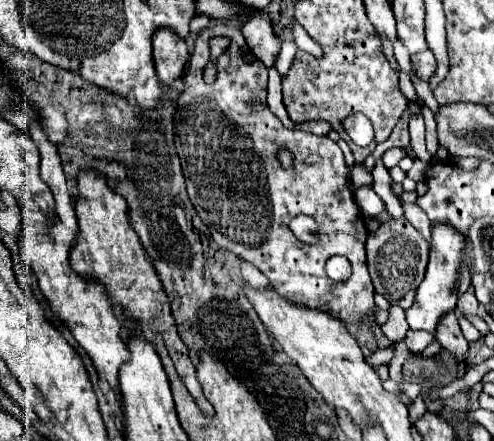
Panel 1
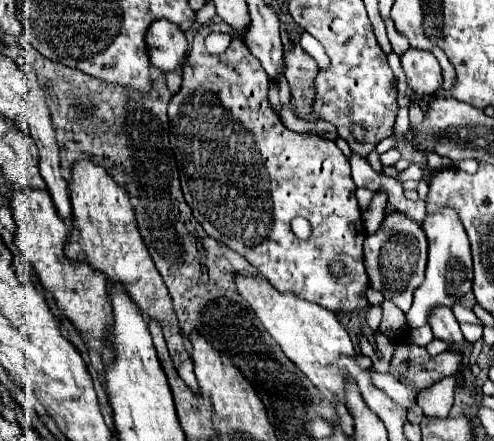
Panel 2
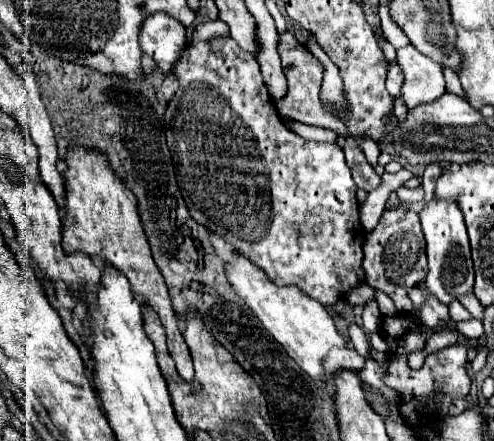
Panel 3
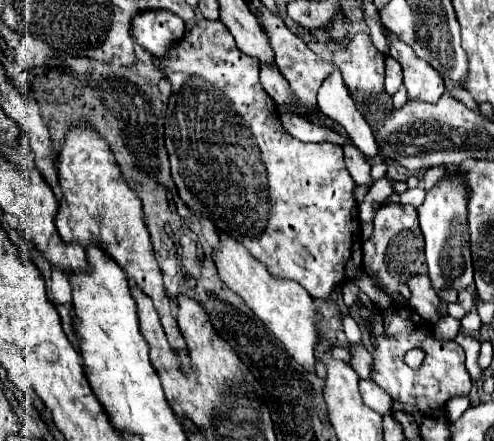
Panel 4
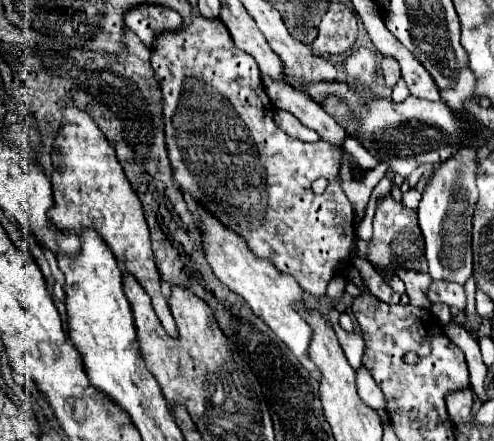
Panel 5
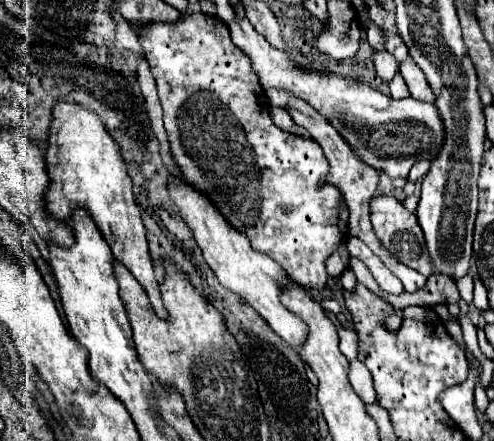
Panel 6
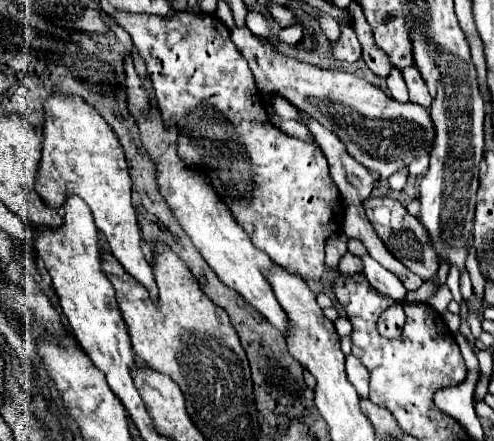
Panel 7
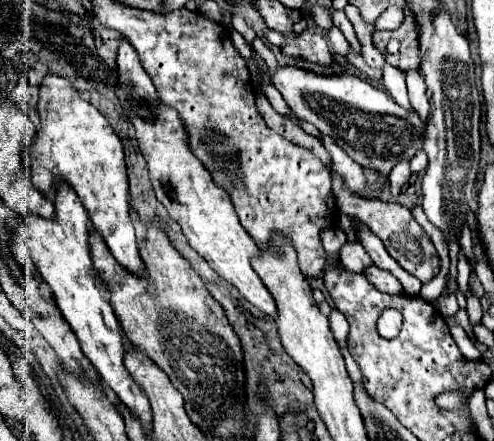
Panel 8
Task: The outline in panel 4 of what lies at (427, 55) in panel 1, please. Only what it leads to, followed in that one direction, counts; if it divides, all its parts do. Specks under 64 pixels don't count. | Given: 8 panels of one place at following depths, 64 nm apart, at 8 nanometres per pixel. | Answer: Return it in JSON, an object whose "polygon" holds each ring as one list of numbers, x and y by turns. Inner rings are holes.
{"polygon":[[392,42,390,56,402,64,408,100,440,100,440,96,444,94,444,80,440,80,440,72,436,72,436,68,432,68,426,60,420,60,404,42]]}

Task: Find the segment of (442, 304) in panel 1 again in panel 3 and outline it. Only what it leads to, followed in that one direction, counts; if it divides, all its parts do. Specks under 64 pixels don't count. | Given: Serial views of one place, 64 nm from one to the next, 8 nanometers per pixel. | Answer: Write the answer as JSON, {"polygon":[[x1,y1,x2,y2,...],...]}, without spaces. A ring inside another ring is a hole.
{"polygon":[[432,200,420,214,422,222,422,232,426,241,426,255,428,262,428,273,422,286,412,288,408,291,408,296,412,300,412,315,420,322,420,308,424,306,428,292,436,296,442,304,450,304,458,296,464,296,472,290,474,286,474,268,472,268,472,258,470,258,470,244,468,244,468,234,464,226,462,212,456,204,450,202,440,202]]}

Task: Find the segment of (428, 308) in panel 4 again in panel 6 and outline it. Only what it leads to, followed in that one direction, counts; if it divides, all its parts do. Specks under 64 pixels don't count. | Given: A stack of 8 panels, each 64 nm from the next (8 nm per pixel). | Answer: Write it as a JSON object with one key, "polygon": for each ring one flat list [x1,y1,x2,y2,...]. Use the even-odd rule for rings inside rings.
{"polygon":[[268,88,268,90,266,90,266,96,268,96,268,100,270,100,272,106,286,108,286,110,292,114,294,122,296,122,298,126,302,126,304,130,308,130,310,136,324,148,324,154,326,154,326,158,330,160,330,174,320,179,319,186,322,187,324,184,330,183,334,184,336,188,340,188,340,192,342,192,342,196,344,196,344,200,346,200,346,204,348,204,348,210,350,210,348,234,350,234,350,236,356,236,356,238,360,238,360,240,364,240,364,242,372,248,372,252,386,264,386,268,402,280,406,292,418,292,418,290,422,290,422,288,426,286,426,280,428,280,428,278,422,276,422,274,418,274,418,272,412,272,412,268,404,268,404,264,400,264,396,258,392,258,392,256,382,248,382,244,376,240,376,236,374,236,374,232,372,232,372,224,370,224,370,200,372,200,374,190,376,190,376,186,378,186,380,170,376,170,376,168,372,168,372,166,360,162,358,158,354,158,350,146,348,146,346,140,340,136,340,132,338,132,328,120,324,120,324,116,320,116,320,112,316,112,310,104,306,104,306,100,300,100,298,96,292,96,292,92,282,92,282,88]]}

